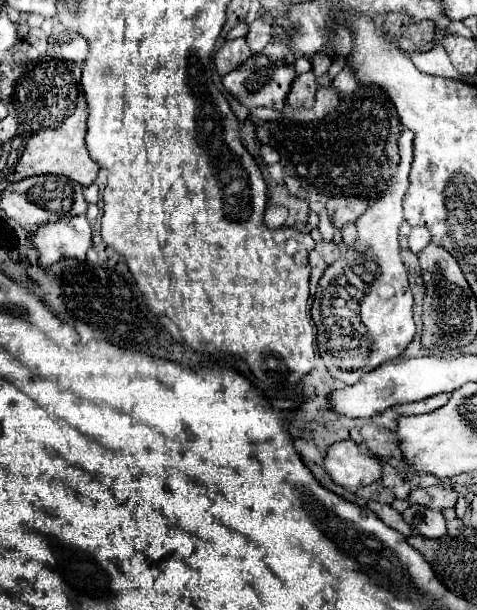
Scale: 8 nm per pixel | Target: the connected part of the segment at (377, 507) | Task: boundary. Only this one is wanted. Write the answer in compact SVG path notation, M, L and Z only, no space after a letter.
M370 501L368 507L374 511L374 515L384 521L388 527L392 527L394 531L402 533L404 537L410 537L412 535L412 529L410 525L402 519L402 515L398 511L394 511L390 505L384 505L384 503L376 503L376 501Z

